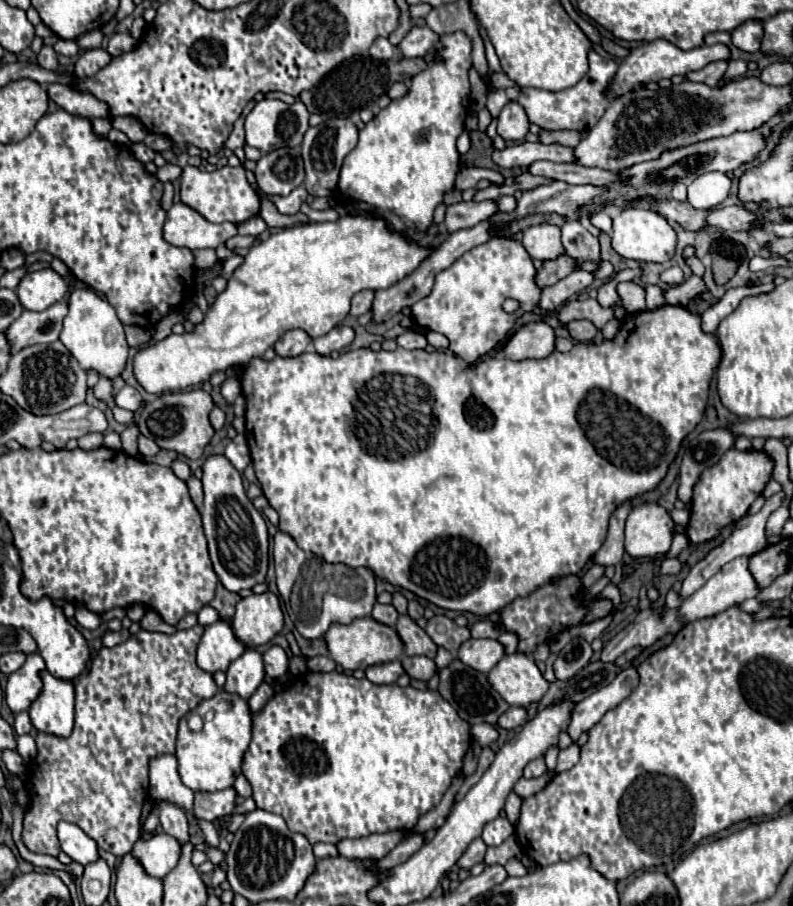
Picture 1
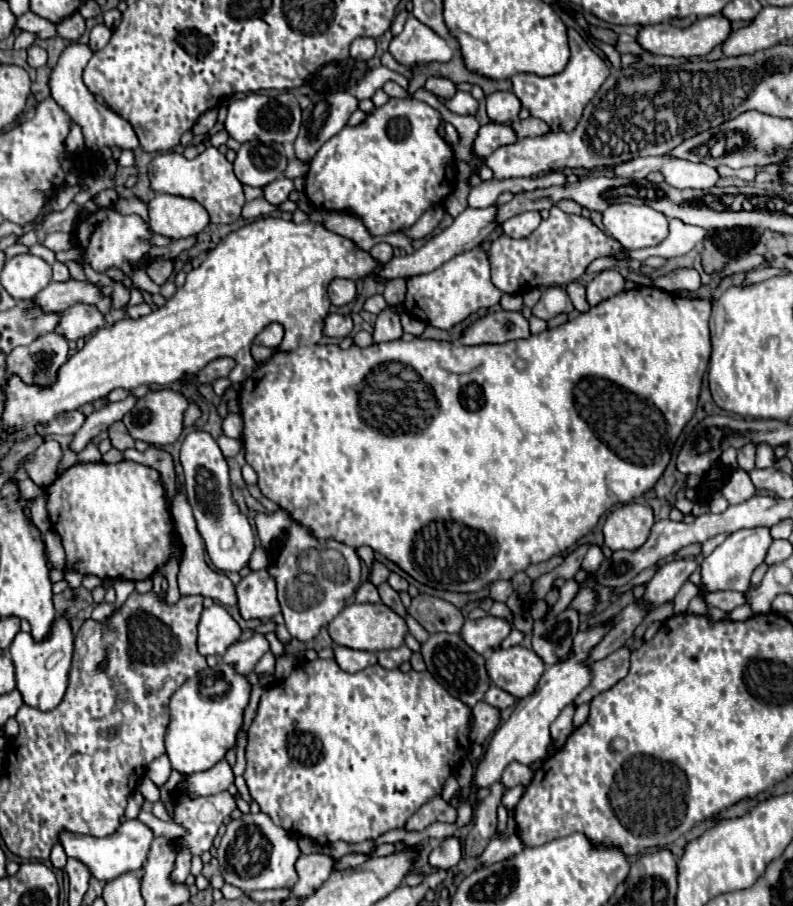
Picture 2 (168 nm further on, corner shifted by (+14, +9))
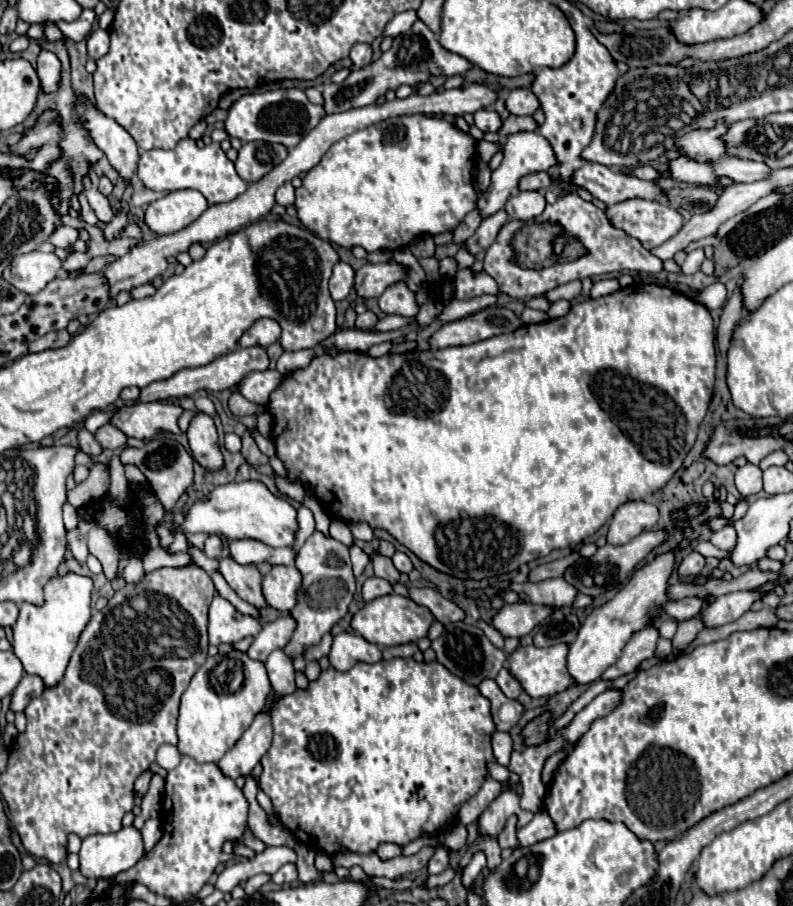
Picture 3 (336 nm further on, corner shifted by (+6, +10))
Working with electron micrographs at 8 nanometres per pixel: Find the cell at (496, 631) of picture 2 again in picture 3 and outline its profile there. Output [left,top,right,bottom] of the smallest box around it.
[494,600,554,638]

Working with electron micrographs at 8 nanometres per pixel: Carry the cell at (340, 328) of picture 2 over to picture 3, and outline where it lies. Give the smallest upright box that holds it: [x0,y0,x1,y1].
[356,310,378,330]

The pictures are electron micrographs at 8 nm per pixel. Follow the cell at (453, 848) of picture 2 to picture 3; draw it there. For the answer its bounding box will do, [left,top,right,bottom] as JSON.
[428,846,450,874]

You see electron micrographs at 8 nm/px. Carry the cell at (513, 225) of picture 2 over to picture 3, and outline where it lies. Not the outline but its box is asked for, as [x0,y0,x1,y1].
[504,190,546,222]

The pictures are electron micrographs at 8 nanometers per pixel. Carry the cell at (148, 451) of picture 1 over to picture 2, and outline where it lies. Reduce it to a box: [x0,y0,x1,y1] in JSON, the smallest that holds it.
[108,421,136,451]

